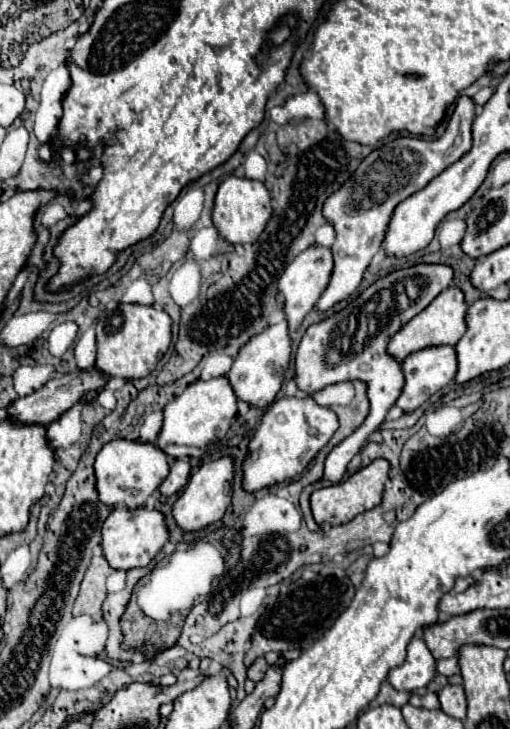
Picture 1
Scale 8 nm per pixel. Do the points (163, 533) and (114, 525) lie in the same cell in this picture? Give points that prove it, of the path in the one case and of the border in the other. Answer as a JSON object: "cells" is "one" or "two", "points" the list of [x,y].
{"cells":"one","points":[[126,536]]}

